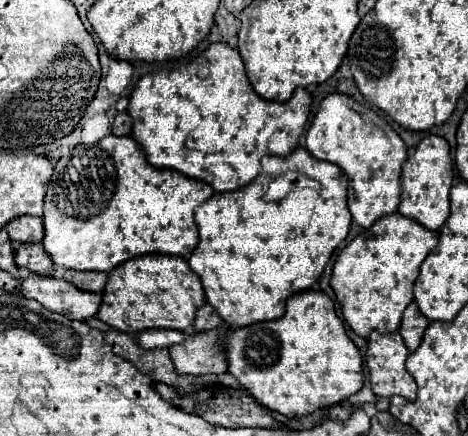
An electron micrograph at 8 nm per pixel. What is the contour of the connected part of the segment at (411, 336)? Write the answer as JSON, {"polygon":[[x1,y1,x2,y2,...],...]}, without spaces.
{"polygon":[[412,302,406,308,406,312,402,316,402,324,400,324,400,334,402,334,404,342,406,342,406,346,410,348,410,352,414,352,418,348,428,324,430,322,426,320,426,316,422,316,422,312,416,306,416,302]]}

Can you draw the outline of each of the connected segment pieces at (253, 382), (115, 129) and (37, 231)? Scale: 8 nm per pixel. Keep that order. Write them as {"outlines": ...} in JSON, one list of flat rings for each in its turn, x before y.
{"outlines":[[[304,290,290,296,286,302,286,314,278,320,258,322,234,330,228,338,226,352,228,372,238,378,242,388,246,388,262,406,280,412,286,418,312,414,318,408,340,404,356,394,364,384,362,356,356,344,348,338,342,320,336,316,334,302,318,290]],[[122,112,122,114,116,114,114,122,112,122,112,134,114,136,126,136,132,132,132,118,128,112]],[[18,216,6,226,12,242,40,242,44,238,42,218,38,216]]]}

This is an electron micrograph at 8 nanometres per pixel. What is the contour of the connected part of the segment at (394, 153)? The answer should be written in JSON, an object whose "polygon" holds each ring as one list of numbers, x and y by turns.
{"polygon":[[328,94,306,134,306,150,314,158,332,162,344,170,348,176,348,208,356,224,370,228,378,218,398,212,402,192,400,172,408,154,402,138,374,110,346,94]]}

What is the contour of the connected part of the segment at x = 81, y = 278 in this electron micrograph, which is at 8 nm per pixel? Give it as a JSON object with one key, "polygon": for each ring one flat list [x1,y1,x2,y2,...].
{"polygon":[[64,270,62,280,74,284,86,292,102,292,108,280,106,272,80,272,80,270]]}

